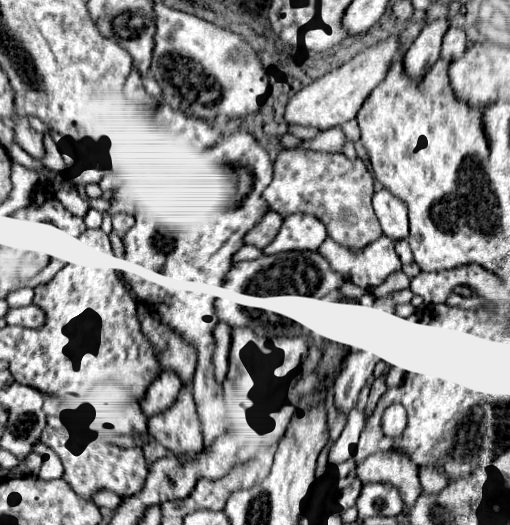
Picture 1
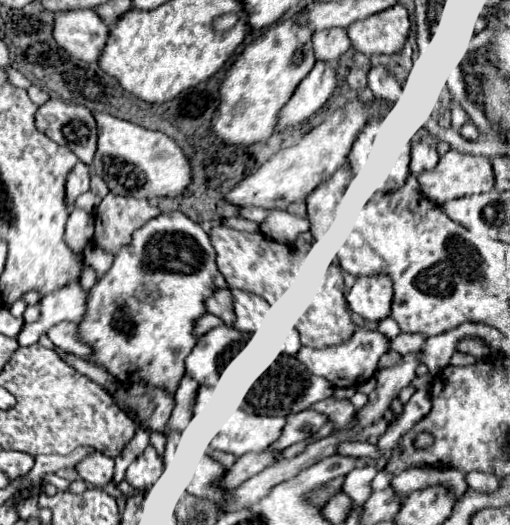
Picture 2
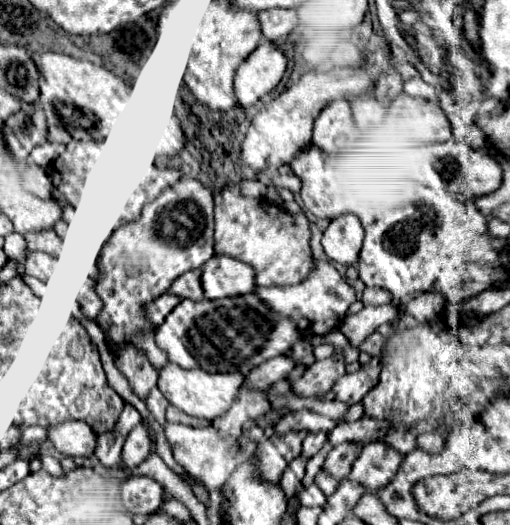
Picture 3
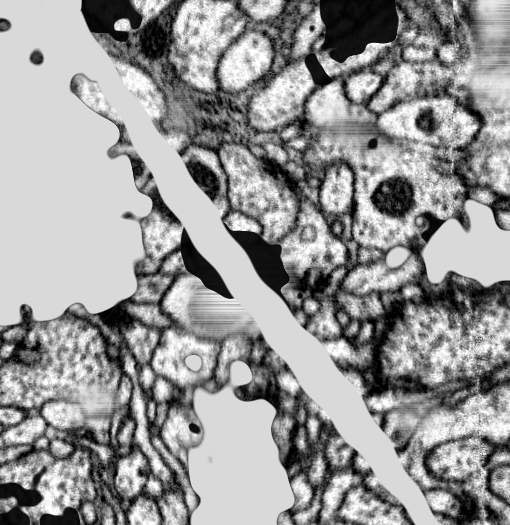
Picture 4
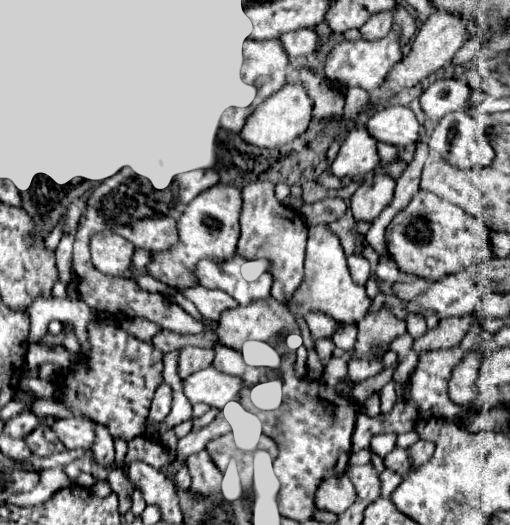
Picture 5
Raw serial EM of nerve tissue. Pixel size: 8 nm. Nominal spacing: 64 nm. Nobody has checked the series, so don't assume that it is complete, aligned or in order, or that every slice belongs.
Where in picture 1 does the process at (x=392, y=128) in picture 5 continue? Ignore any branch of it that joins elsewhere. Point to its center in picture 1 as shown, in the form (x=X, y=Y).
(x=454, y=44)

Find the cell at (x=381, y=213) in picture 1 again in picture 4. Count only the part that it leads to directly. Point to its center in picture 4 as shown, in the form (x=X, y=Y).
(x=336, y=195)

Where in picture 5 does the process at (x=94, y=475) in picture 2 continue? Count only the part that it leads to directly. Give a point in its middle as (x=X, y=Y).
(x=74, y=433)

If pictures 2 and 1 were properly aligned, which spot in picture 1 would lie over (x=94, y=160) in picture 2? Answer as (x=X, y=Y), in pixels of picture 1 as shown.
(x=151, y=59)

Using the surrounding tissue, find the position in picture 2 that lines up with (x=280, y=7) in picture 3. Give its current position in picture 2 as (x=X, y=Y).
(x=327, y=29)

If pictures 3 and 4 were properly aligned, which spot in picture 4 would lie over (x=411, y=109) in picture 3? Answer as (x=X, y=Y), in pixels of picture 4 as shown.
(x=405, y=74)

